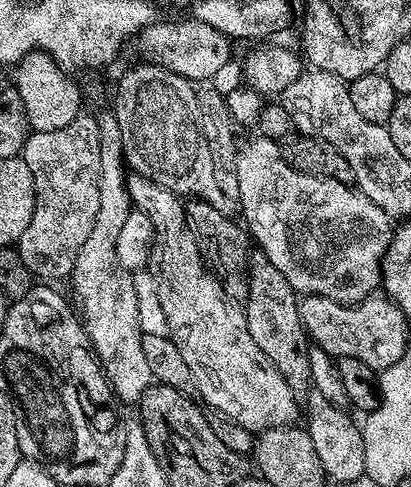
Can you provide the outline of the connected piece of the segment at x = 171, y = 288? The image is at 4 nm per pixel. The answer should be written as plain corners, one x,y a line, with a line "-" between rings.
127,174
126,184
130,194
133,210
142,211
148,221
152,221
154,230
153,262
156,266
156,293
160,293
160,306
164,308
164,317
168,321
169,337
180,349
181,356
190,370
193,385
198,386
202,394
201,402
207,408
211,407
221,418
239,423
244,429
253,433
261,433
273,427
289,427
299,418
300,403
296,393
288,389
288,381
280,377
276,365
268,361
264,349
252,341
252,333
248,333
246,312
240,306
239,300
233,299
222,288
222,280
208,266
202,254
202,248
190,227
186,217
186,203
176,193
156,185
143,175

